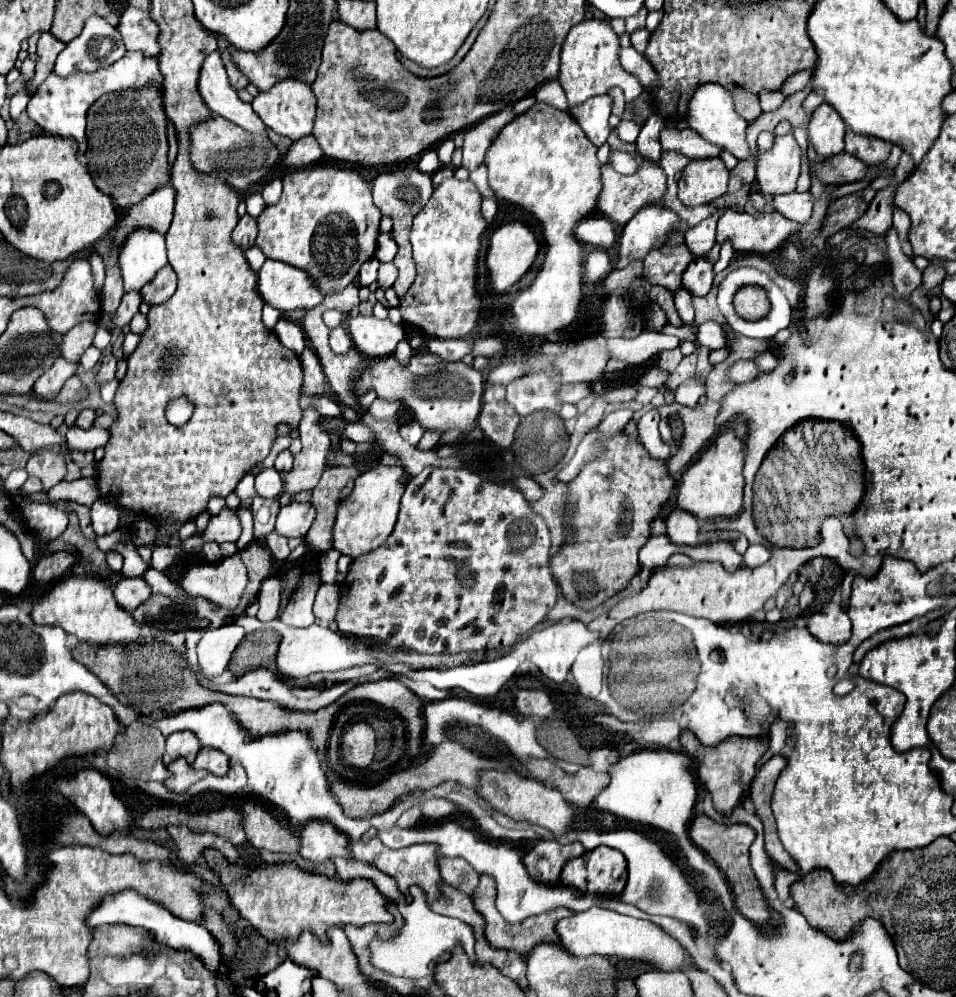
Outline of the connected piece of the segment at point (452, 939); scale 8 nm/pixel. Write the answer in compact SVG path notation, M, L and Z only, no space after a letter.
M336 859L334 861L336 865L336 871L338 871L338 877L340 879L370 879L376 889L392 903L396 903L398 911L402 913L404 917L404 927L398 931L398 937L392 937L390 941L374 941L372 943L372 963L378 967L378 969L384 969L388 973L394 973L394 975L400 975L400 977L406 977L406 979L412 979L412 981L418 981L418 979L424 979L430 975L430 967L436 963L436 959L444 953L444 951L454 951L456 945L460 945L468 959L472 959L472 963L476 961L476 953L474 953L474 931L472 927L460 923L458 919L452 919L452 917L444 917L444 915L438 915L430 909L428 901L426 901L426 891L422 891L420 887L412 887L410 895L412 895L412 903L406 901L406 897L398 891L396 887L396 881L378 871L376 867L368 865L368 863L362 863L362 861L356 861L356 859Z

